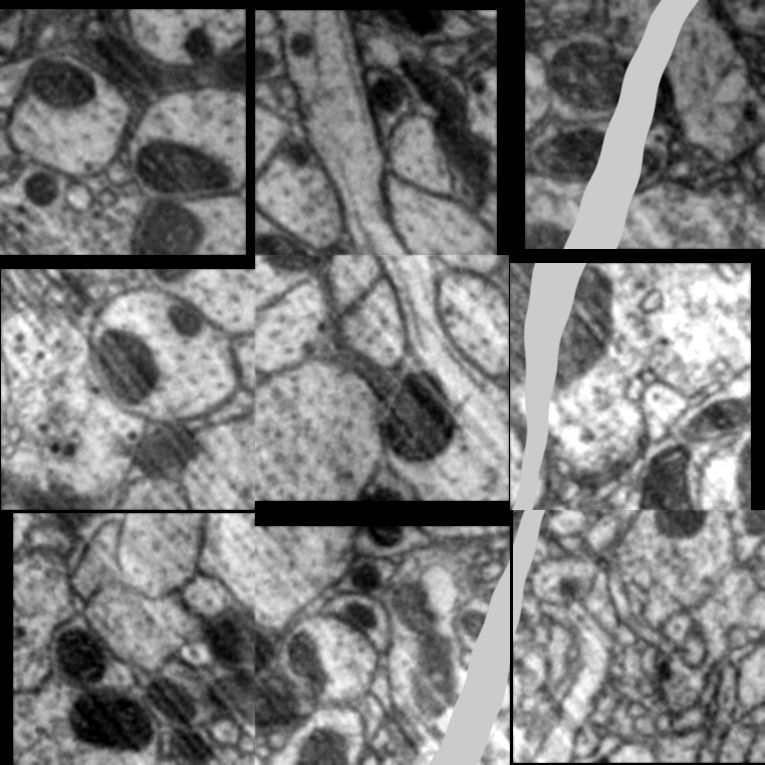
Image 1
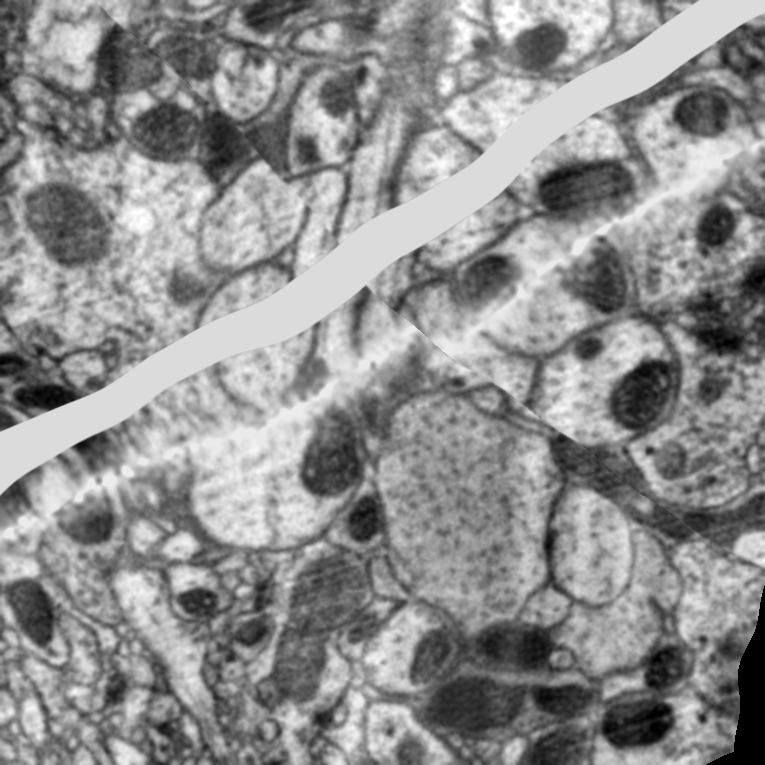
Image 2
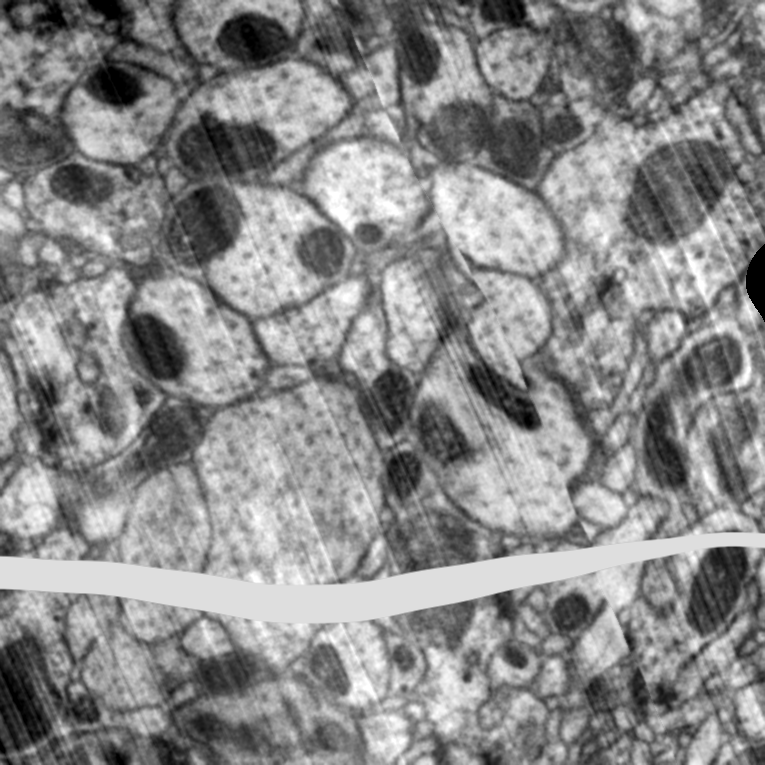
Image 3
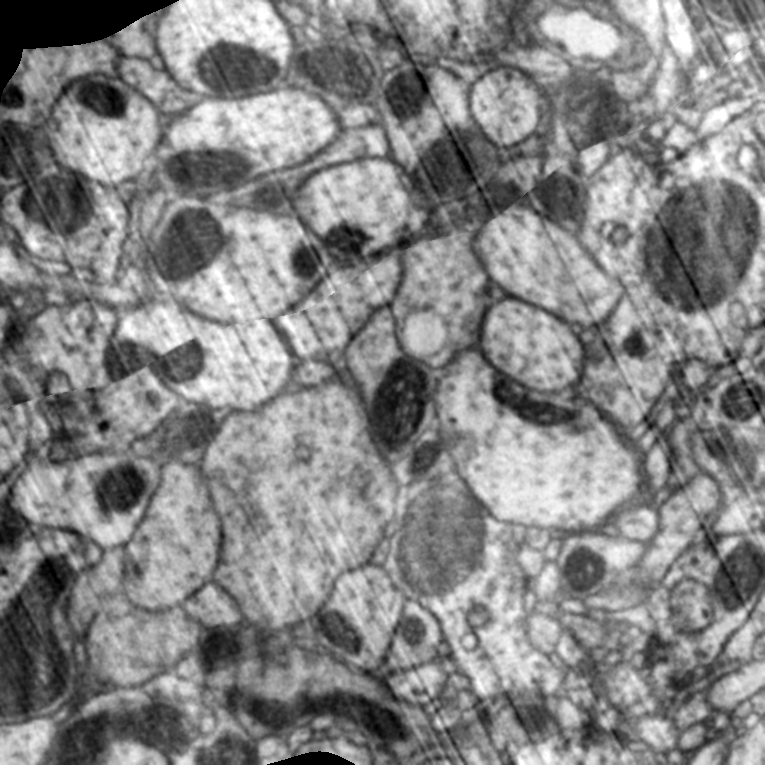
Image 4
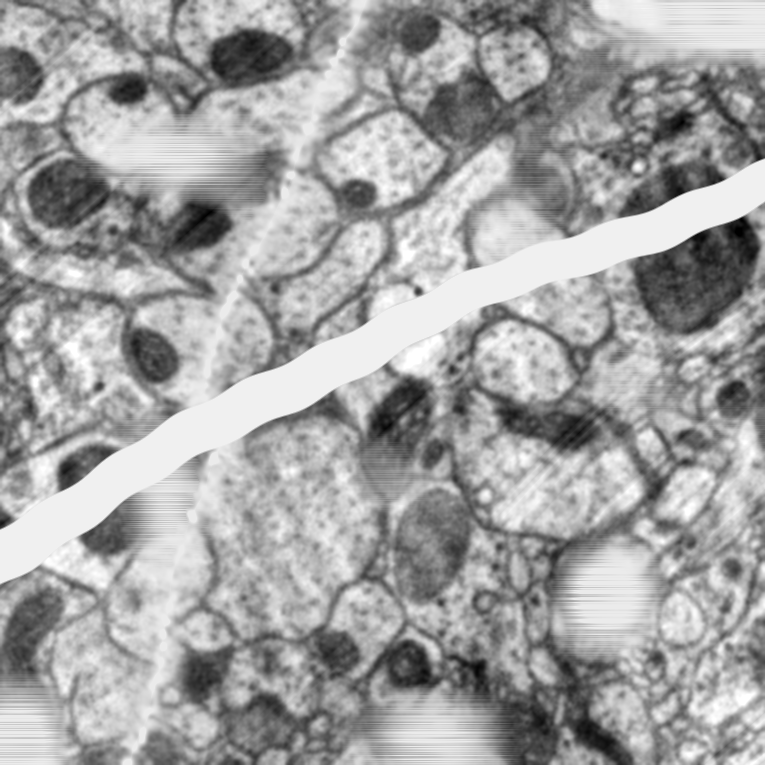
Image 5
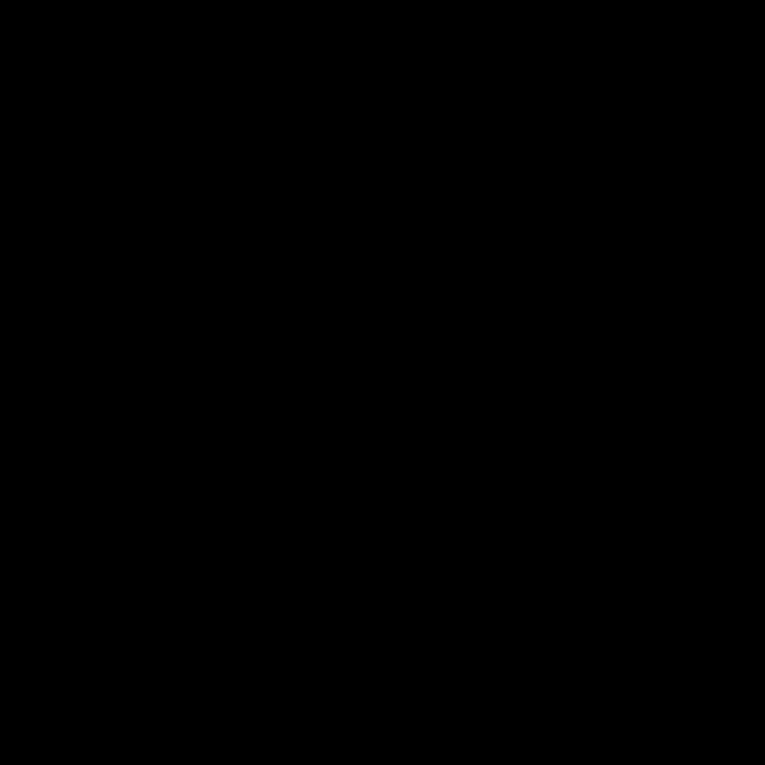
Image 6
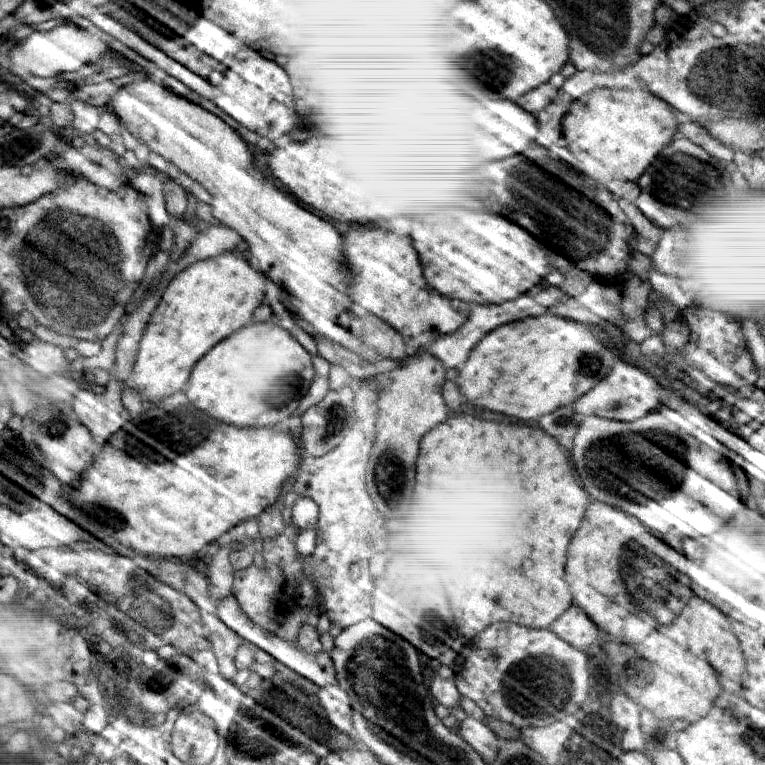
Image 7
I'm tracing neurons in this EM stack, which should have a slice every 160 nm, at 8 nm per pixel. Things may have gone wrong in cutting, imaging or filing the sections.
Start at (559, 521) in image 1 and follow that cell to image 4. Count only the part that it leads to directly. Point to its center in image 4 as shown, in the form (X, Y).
(641, 523)

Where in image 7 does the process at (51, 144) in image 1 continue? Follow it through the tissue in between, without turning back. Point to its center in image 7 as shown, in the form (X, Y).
(614, 134)

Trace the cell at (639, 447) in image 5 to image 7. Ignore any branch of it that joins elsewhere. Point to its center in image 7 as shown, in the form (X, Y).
(103, 415)

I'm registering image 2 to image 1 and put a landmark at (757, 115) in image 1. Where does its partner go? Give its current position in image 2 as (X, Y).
(19, 79)

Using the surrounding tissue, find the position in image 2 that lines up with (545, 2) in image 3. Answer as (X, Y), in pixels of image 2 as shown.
(215, 19)

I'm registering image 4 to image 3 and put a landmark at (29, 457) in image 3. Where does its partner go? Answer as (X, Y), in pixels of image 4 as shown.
(41, 456)

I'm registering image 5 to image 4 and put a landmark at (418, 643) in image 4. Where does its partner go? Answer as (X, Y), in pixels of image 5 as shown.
(413, 663)

